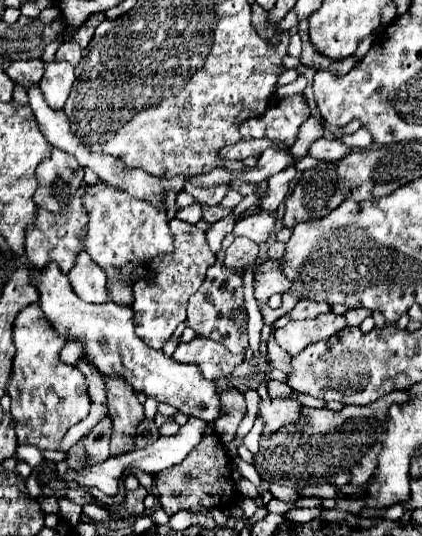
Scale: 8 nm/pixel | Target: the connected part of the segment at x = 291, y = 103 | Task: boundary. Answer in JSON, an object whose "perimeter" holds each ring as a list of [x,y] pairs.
{"perimeter":[[[298,93],[288,99],[280,99],[278,105],[276,103],[270,105],[262,121],[246,121],[246,125],[242,125],[242,139],[266,137],[292,145],[296,141],[300,125],[308,117],[310,117],[310,109],[304,103],[302,93]]]}

